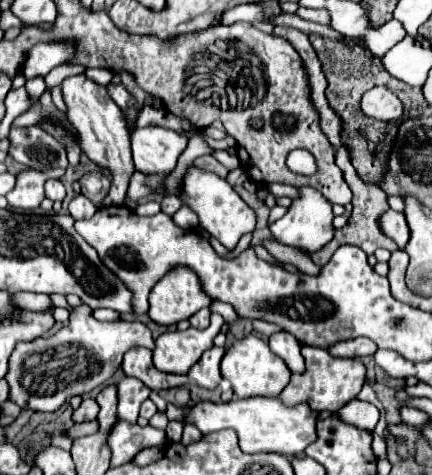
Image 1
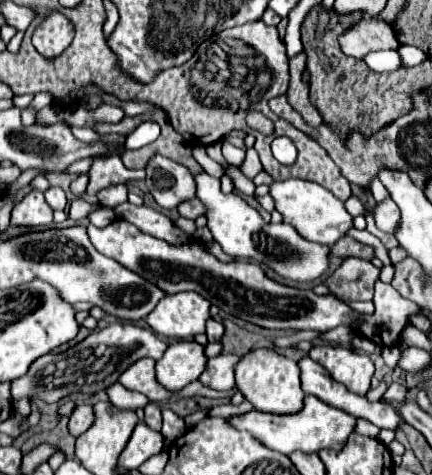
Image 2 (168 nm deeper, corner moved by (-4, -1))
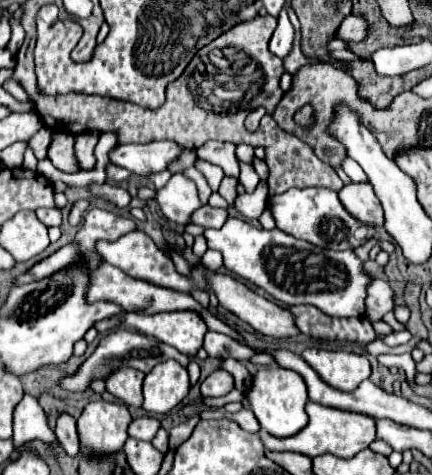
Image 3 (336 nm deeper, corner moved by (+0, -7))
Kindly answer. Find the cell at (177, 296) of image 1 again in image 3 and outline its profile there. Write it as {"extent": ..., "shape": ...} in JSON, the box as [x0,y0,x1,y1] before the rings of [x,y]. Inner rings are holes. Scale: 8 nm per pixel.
{"extent":[124,311,206,357],"shape":[[[174,311],[174,313],[156,313],[156,315],[138,315],[126,313],[124,327],[134,327],[140,333],[152,335],[158,341],[176,347],[182,355],[196,357],[206,335],[206,325],[202,317],[194,311]]]}

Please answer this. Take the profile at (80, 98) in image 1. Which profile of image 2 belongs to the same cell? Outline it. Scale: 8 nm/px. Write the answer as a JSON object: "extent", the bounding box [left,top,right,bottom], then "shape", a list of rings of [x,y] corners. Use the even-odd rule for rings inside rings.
{"extent":[96,185,126,207],"shape":[[[114,185],[114,187],[106,187],[104,191],[100,191],[96,197],[98,197],[98,203],[100,205],[106,205],[106,207],[118,207],[120,203],[126,201],[126,185]]]}

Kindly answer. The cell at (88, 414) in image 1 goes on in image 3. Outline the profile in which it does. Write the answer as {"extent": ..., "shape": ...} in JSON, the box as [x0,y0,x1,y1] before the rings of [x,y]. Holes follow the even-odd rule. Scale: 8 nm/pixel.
{"extent":[54,415,78,457],"shape":[[[60,415],[58,421],[56,421],[56,429],[54,429],[60,445],[64,447],[64,451],[70,455],[70,457],[76,457],[78,455],[78,429],[76,429],[76,421],[74,417],[70,415]]]}

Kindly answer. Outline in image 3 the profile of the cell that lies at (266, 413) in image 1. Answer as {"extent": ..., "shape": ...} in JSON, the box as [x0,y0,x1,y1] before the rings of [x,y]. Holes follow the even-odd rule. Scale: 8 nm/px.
{"extent":[260,403,376,457],"shape":[[[308,403],[306,413],[310,417],[308,425],[298,433],[292,435],[290,439],[274,439],[272,435],[266,435],[260,431],[260,439],[266,449],[270,451],[296,451],[308,457],[316,457],[322,453],[332,453],[336,457],[352,457],[360,453],[362,449],[368,449],[368,445],[376,439],[376,421],[374,417],[362,415],[362,413],[352,413],[352,411],[342,411],[334,407],[322,407],[318,403]]]}

